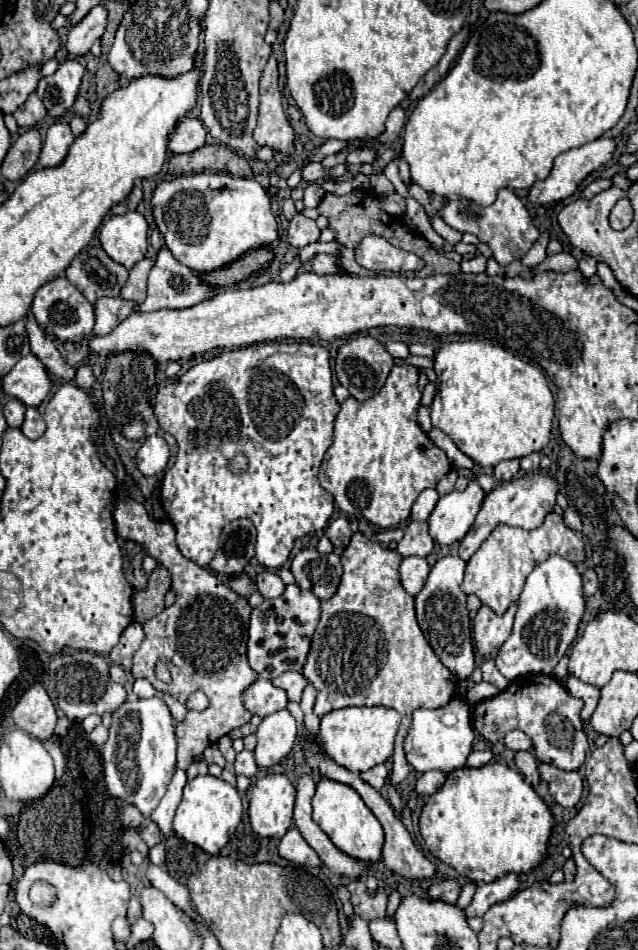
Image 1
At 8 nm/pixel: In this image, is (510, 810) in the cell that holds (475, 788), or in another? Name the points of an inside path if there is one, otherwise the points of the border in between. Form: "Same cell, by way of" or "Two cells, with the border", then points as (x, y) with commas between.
Same cell, by way of (510, 801)

